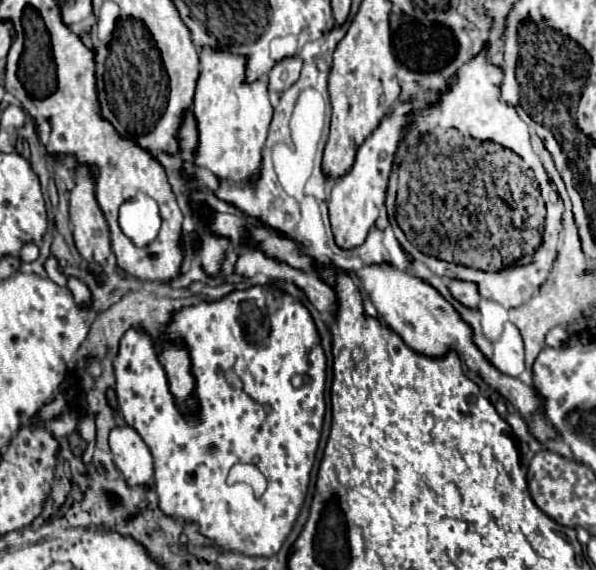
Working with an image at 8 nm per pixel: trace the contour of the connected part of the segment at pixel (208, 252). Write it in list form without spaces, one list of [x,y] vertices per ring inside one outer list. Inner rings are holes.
[[[208,235],[202,241],[202,247],[200,247],[200,257],[202,257],[202,267],[208,275],[218,275],[220,273],[220,265],[222,265],[222,259],[224,259],[224,253],[228,249],[228,239],[220,239],[220,237],[214,237],[214,235]]]

